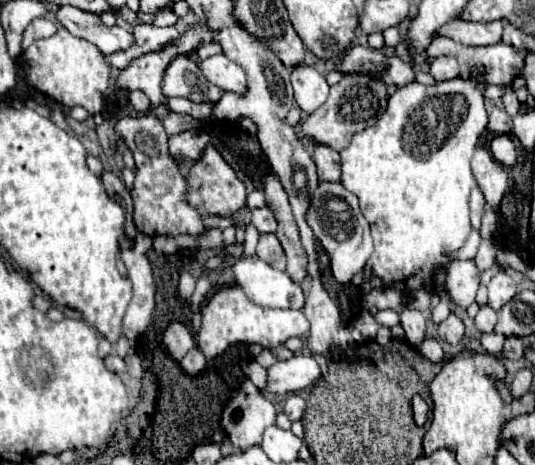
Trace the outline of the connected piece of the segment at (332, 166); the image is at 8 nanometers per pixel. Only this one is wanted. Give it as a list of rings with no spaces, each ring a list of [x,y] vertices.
[[[316,142],[314,144],[314,162],[318,168],[318,180],[328,180],[328,182],[340,180],[340,156],[334,148]]]

